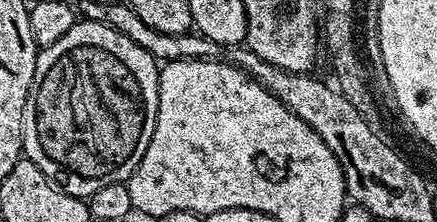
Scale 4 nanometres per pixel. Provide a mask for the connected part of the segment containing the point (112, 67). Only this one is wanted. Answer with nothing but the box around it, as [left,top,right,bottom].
[23,19,161,198]

